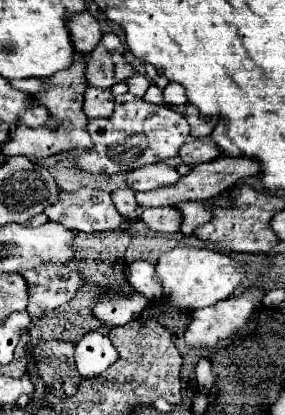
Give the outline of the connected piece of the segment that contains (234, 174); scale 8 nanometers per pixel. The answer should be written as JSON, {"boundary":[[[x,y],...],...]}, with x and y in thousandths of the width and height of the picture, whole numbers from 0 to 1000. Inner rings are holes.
{"boundary":[[[768,376],[768,381],[740,386],[740,390],[677,400],[670,414],[656,424],[635,424],[621,443],[579,448],[579,453],[551,453],[551,458],[530,458],[530,463],[474,463],[474,477],[481,477],[481,492],[495,501],[614,496],[614,492],[656,487],[656,482],[726,482],[726,477],[747,477],[747,472],[804,458],[832,434],[867,429],[867,424],[902,424],[902,419],[909,419],[909,400],[902,400],[902,390],[888,390],[888,381]]]}

